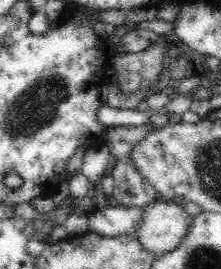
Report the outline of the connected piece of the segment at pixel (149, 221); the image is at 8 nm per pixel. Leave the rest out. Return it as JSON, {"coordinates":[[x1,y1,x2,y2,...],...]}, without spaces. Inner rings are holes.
{"coordinates":[[174,201,143,207,143,218,134,234,146,251,168,253,186,241,193,216]]}

